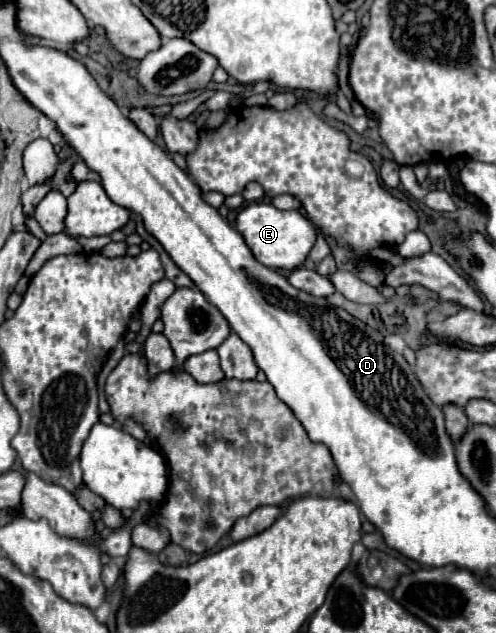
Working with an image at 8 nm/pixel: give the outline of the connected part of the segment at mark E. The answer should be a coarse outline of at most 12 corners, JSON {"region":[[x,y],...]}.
{"region":[[251,202],[235,218],[261,264],[301,266],[317,238],[297,210]]}

